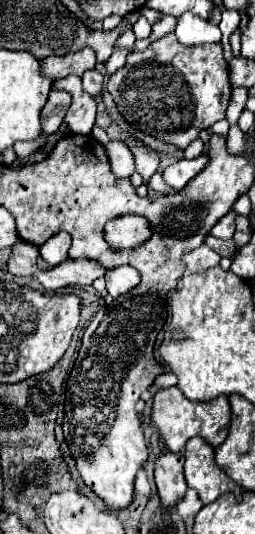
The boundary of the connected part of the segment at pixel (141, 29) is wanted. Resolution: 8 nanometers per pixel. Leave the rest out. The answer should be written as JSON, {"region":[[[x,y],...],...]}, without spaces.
{"region":[[[141,16],[133,26],[133,31],[137,39],[148,38],[152,30],[152,25]]]}

